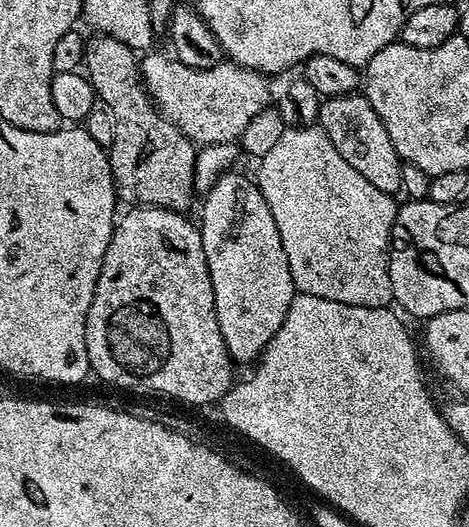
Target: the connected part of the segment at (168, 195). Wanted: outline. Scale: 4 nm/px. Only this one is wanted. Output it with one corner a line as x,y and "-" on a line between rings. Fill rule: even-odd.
96,34
86,44
86,75
95,89
99,103
108,107
112,115
112,145
107,145
108,161
112,167
112,178
116,182
116,195
128,206
141,208
165,208
171,212
189,211
192,195
197,195
195,184
195,164
197,145
167,120
156,107
152,96
144,87
144,77
140,74
138,52
118,38

